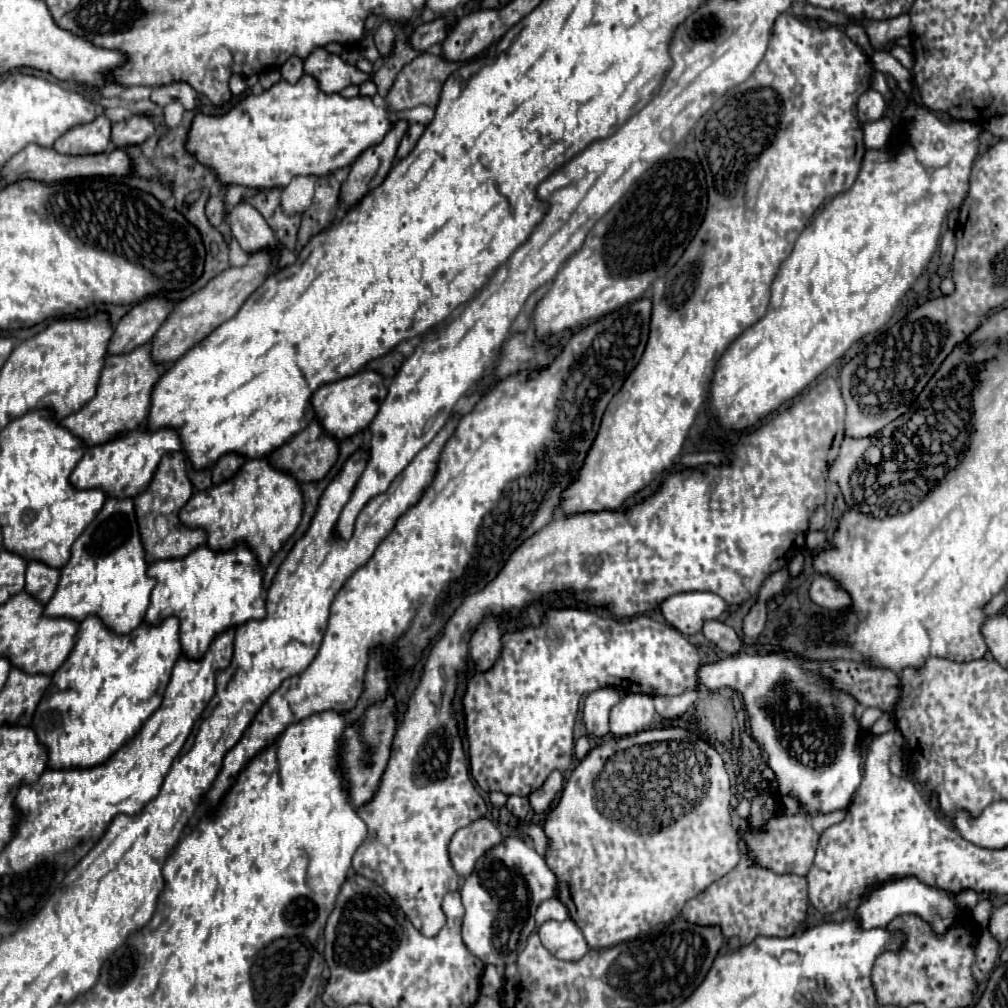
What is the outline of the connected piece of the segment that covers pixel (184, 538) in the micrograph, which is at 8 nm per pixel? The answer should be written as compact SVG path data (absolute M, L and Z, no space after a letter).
M171 452L165 454L157 466L157 472L147 486L145 492L141 492L133 502L135 502L135 516L137 516L137 526L141 534L141 542L145 548L145 560L147 564L153 564L157 560L169 560L169 558L185 558L193 548L199 548L205 544L207 536L203 530L191 530L179 522L179 510L187 504L191 498L193 488L187 478L187 468L185 468L185 456L183 452Z

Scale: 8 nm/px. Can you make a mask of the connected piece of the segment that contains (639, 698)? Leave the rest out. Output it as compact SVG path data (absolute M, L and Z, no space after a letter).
M627 694L609 714L609 732L615 738L647 730L655 716L653 698L645 694Z

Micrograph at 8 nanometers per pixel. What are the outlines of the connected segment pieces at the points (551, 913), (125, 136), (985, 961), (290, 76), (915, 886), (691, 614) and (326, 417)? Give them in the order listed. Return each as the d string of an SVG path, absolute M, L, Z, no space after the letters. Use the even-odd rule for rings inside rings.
M547 900L547 902L543 902L537 908L537 914L535 914L537 926L541 926L547 920L567 920L567 918L569 918L569 912L567 912L567 908L559 900Z
M131 116L129 120L117 122L111 128L111 142L117 148L125 148L125 146L141 146L145 140L155 136L155 126L151 124L151 120L147 116Z
M983 930L981 936L977 938L977 960L973 962L973 980L977 980L977 984L981 984L991 974L997 958L999 944L987 930Z
M291 56L283 66L281 66L281 74L283 74L283 78L287 80L287 82L297 82L303 74L305 74L305 70L303 70L303 60L299 58L299 56Z
M913 876L901 878L901 880L891 880L875 890L871 890L857 908L857 918L861 920L863 928L883 928L895 916L901 916L901 914L921 916L921 920L933 924L933 932L937 932L937 936L941 936L941 932L945 932L945 928L949 928L949 924L953 924L953 920L957 920L957 916L961 916L961 910L951 894L931 888Z
M683 592L661 604L665 620L681 634L695 634L707 620L717 620L725 612L725 600L713 592Z
M363 370L343 380L321 386L317 392L313 392L311 404L321 428L325 428L325 432L329 432L329 436L333 436L335 440L343 440L365 430L371 424L385 396L387 396L387 388L383 384L383 378L371 370Z

